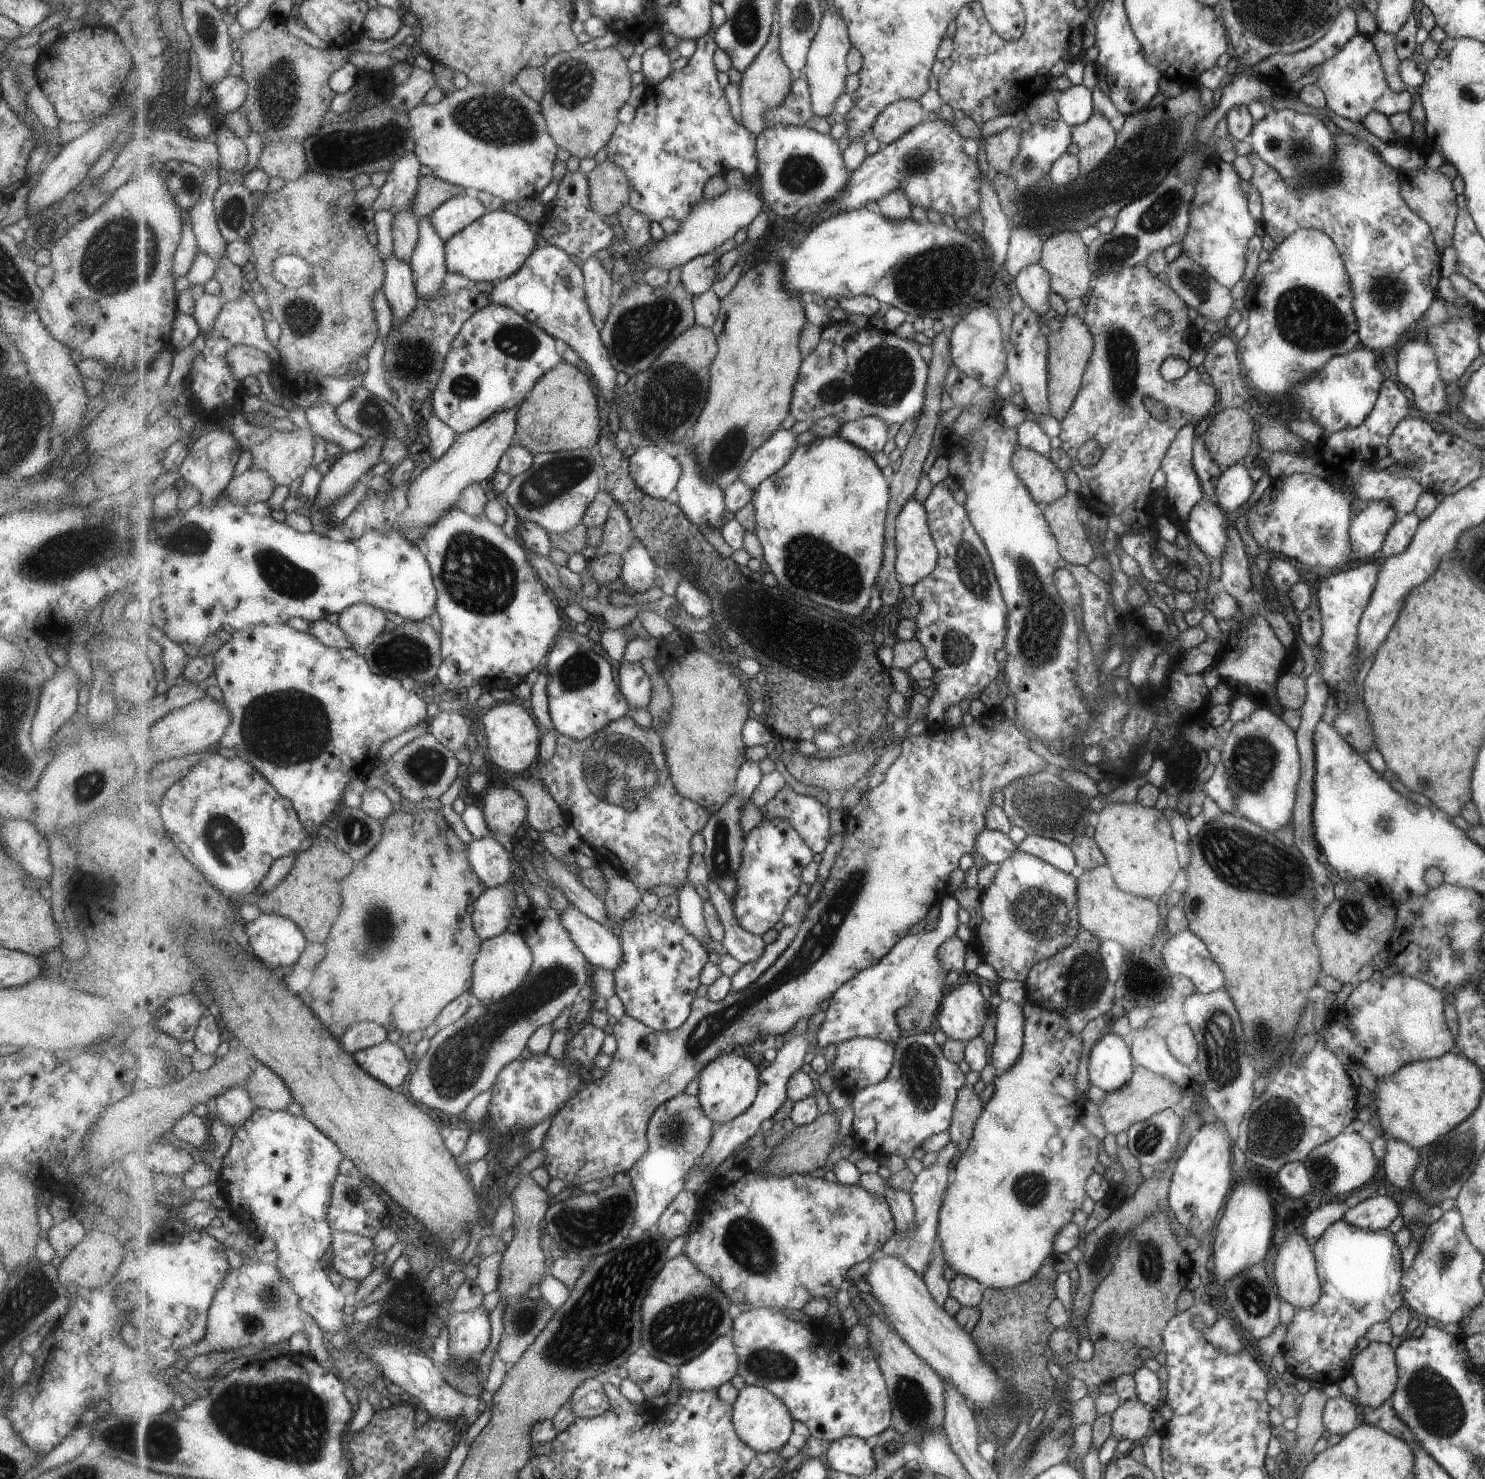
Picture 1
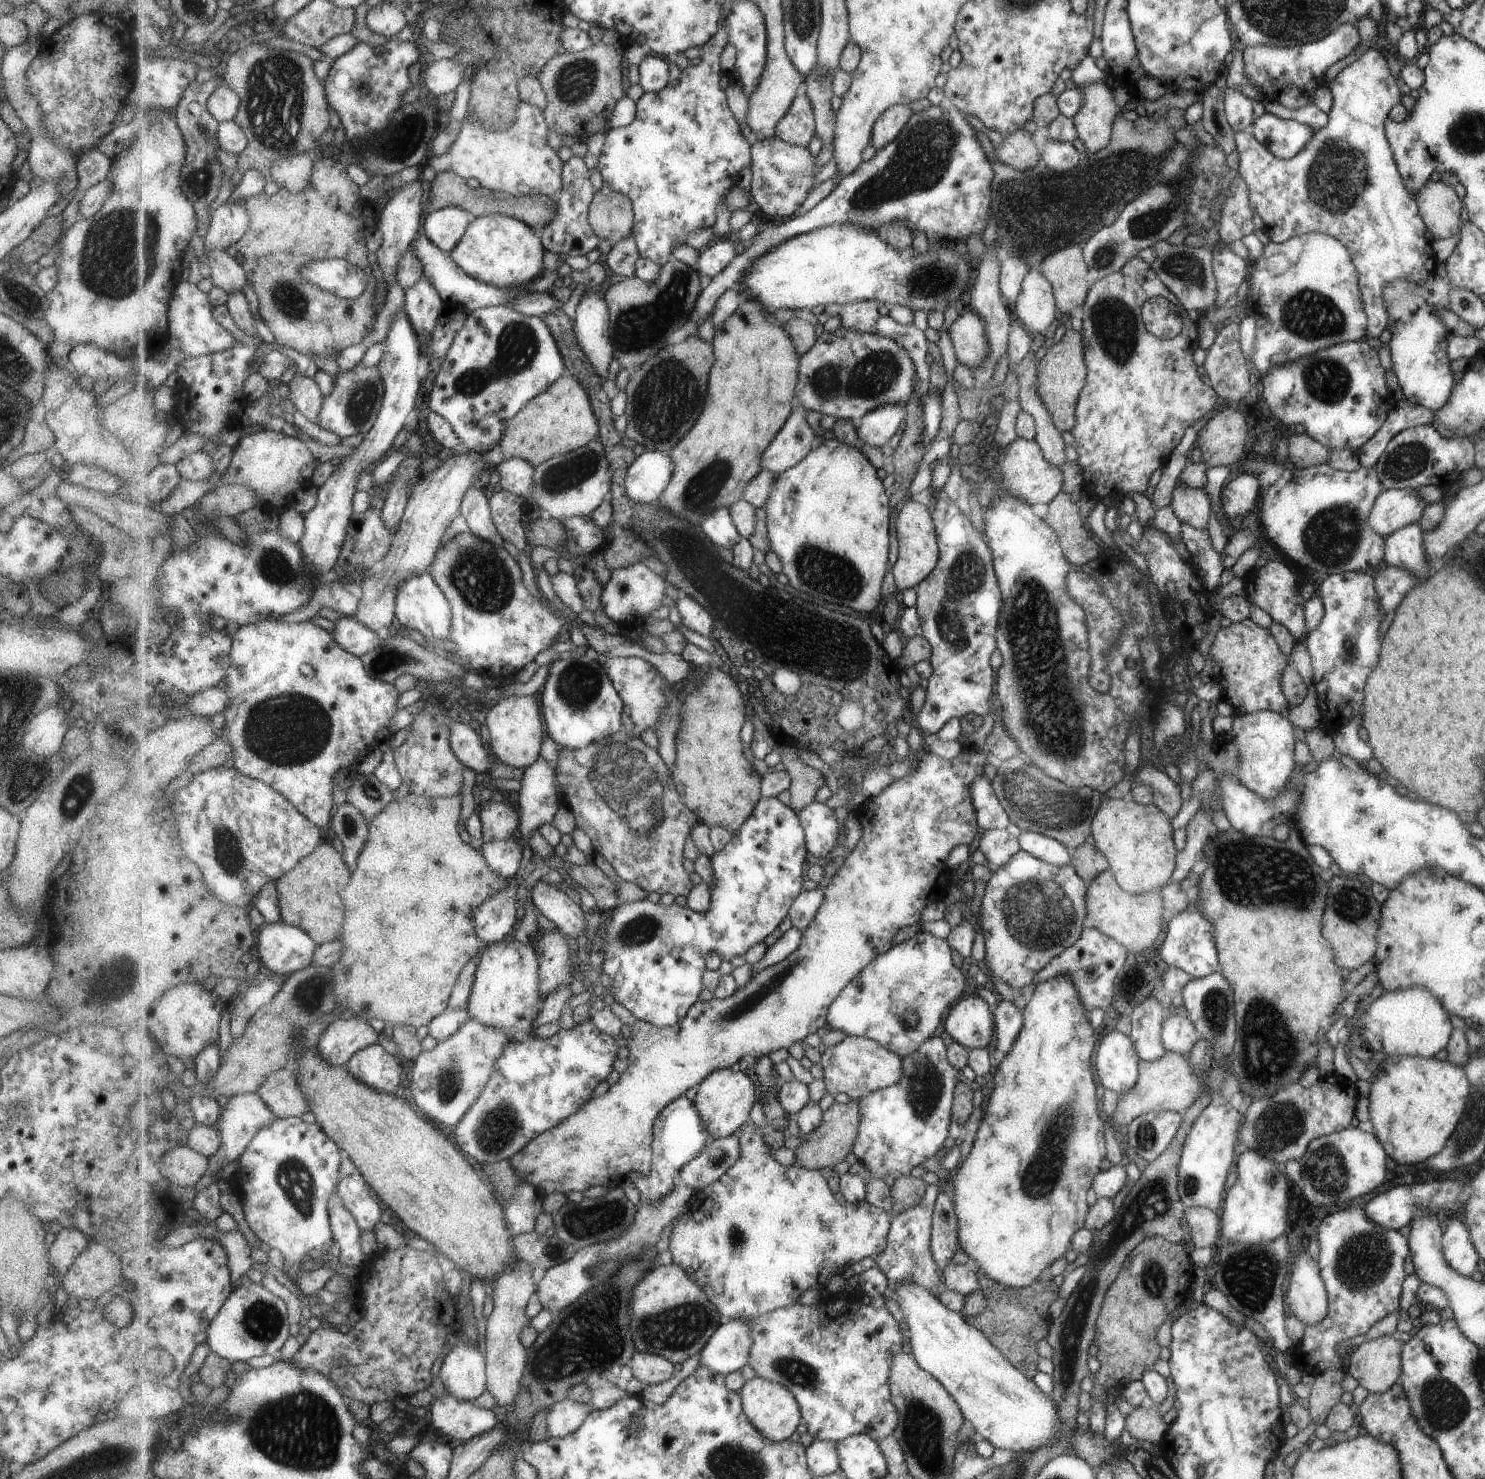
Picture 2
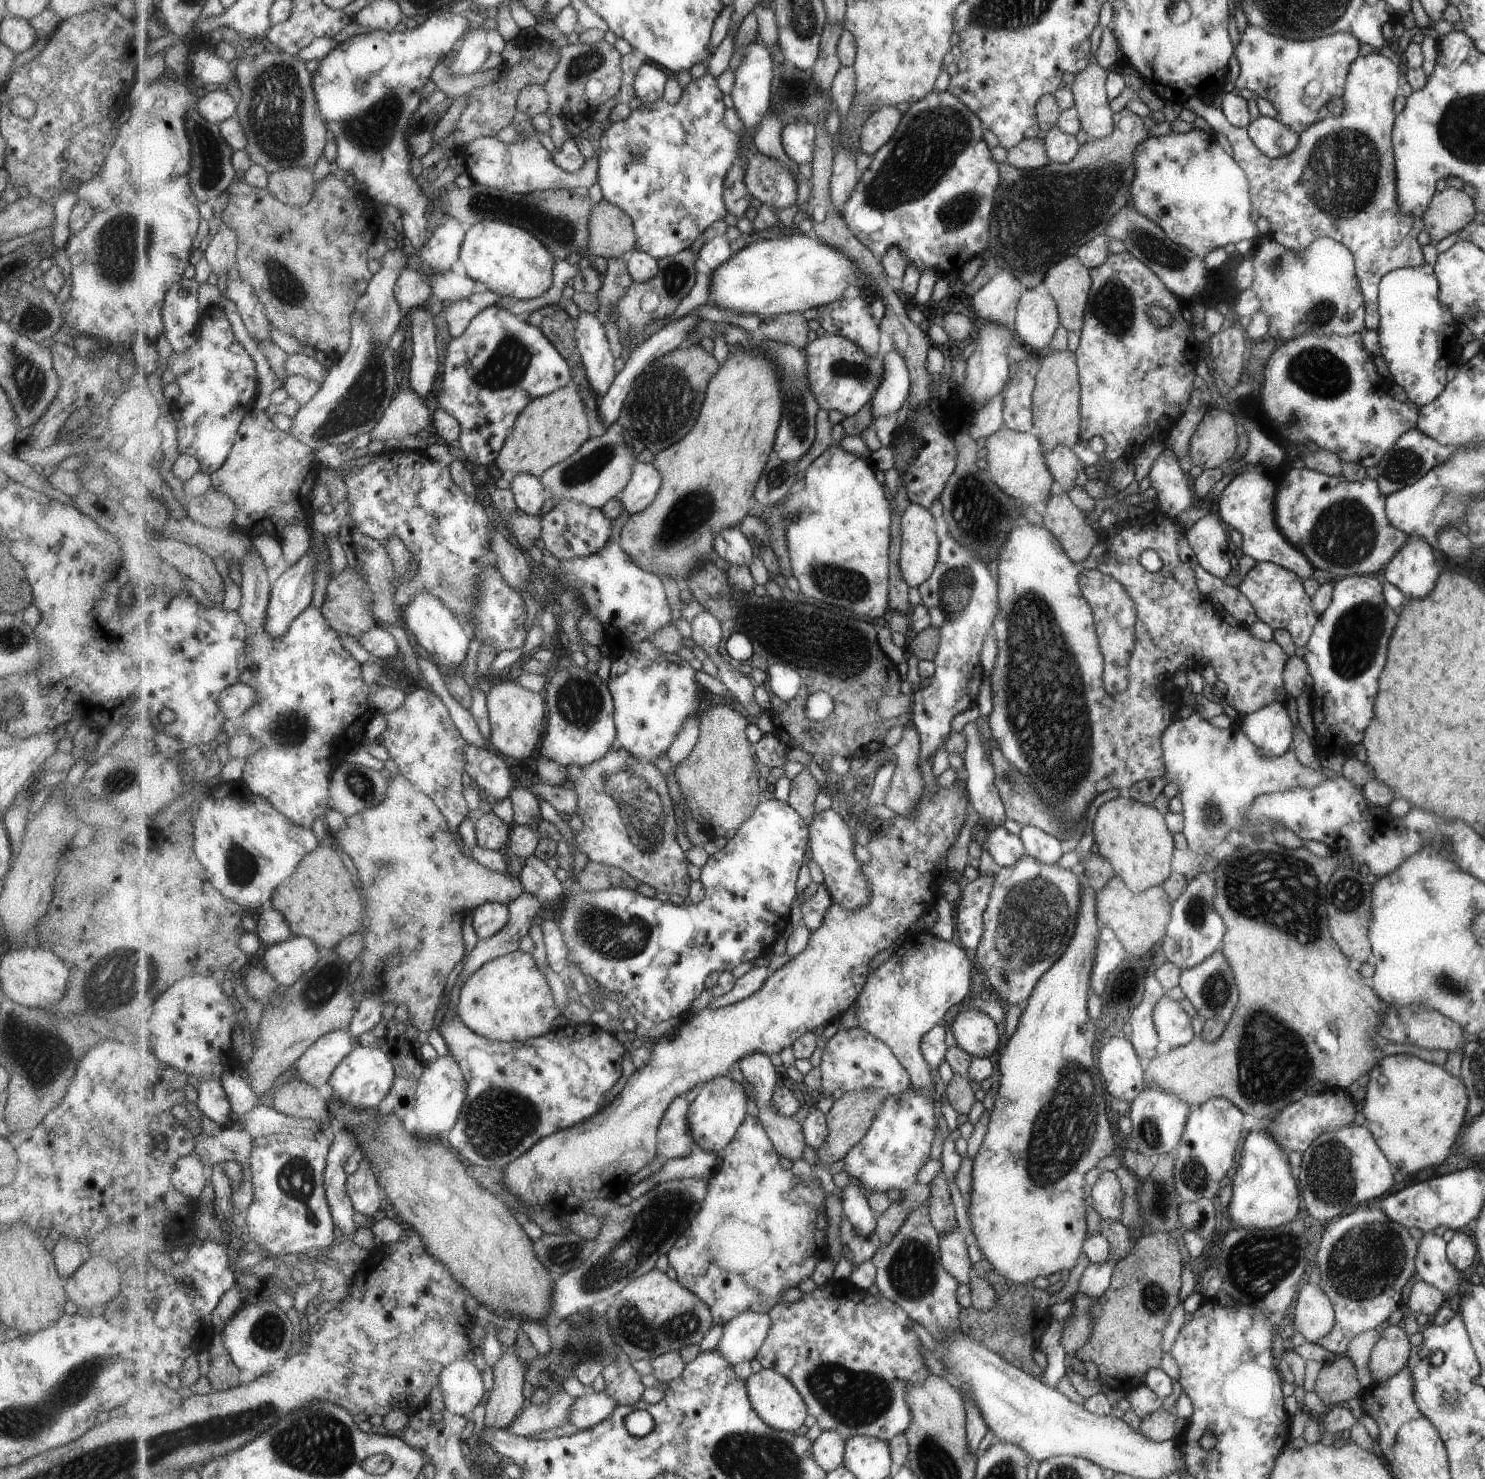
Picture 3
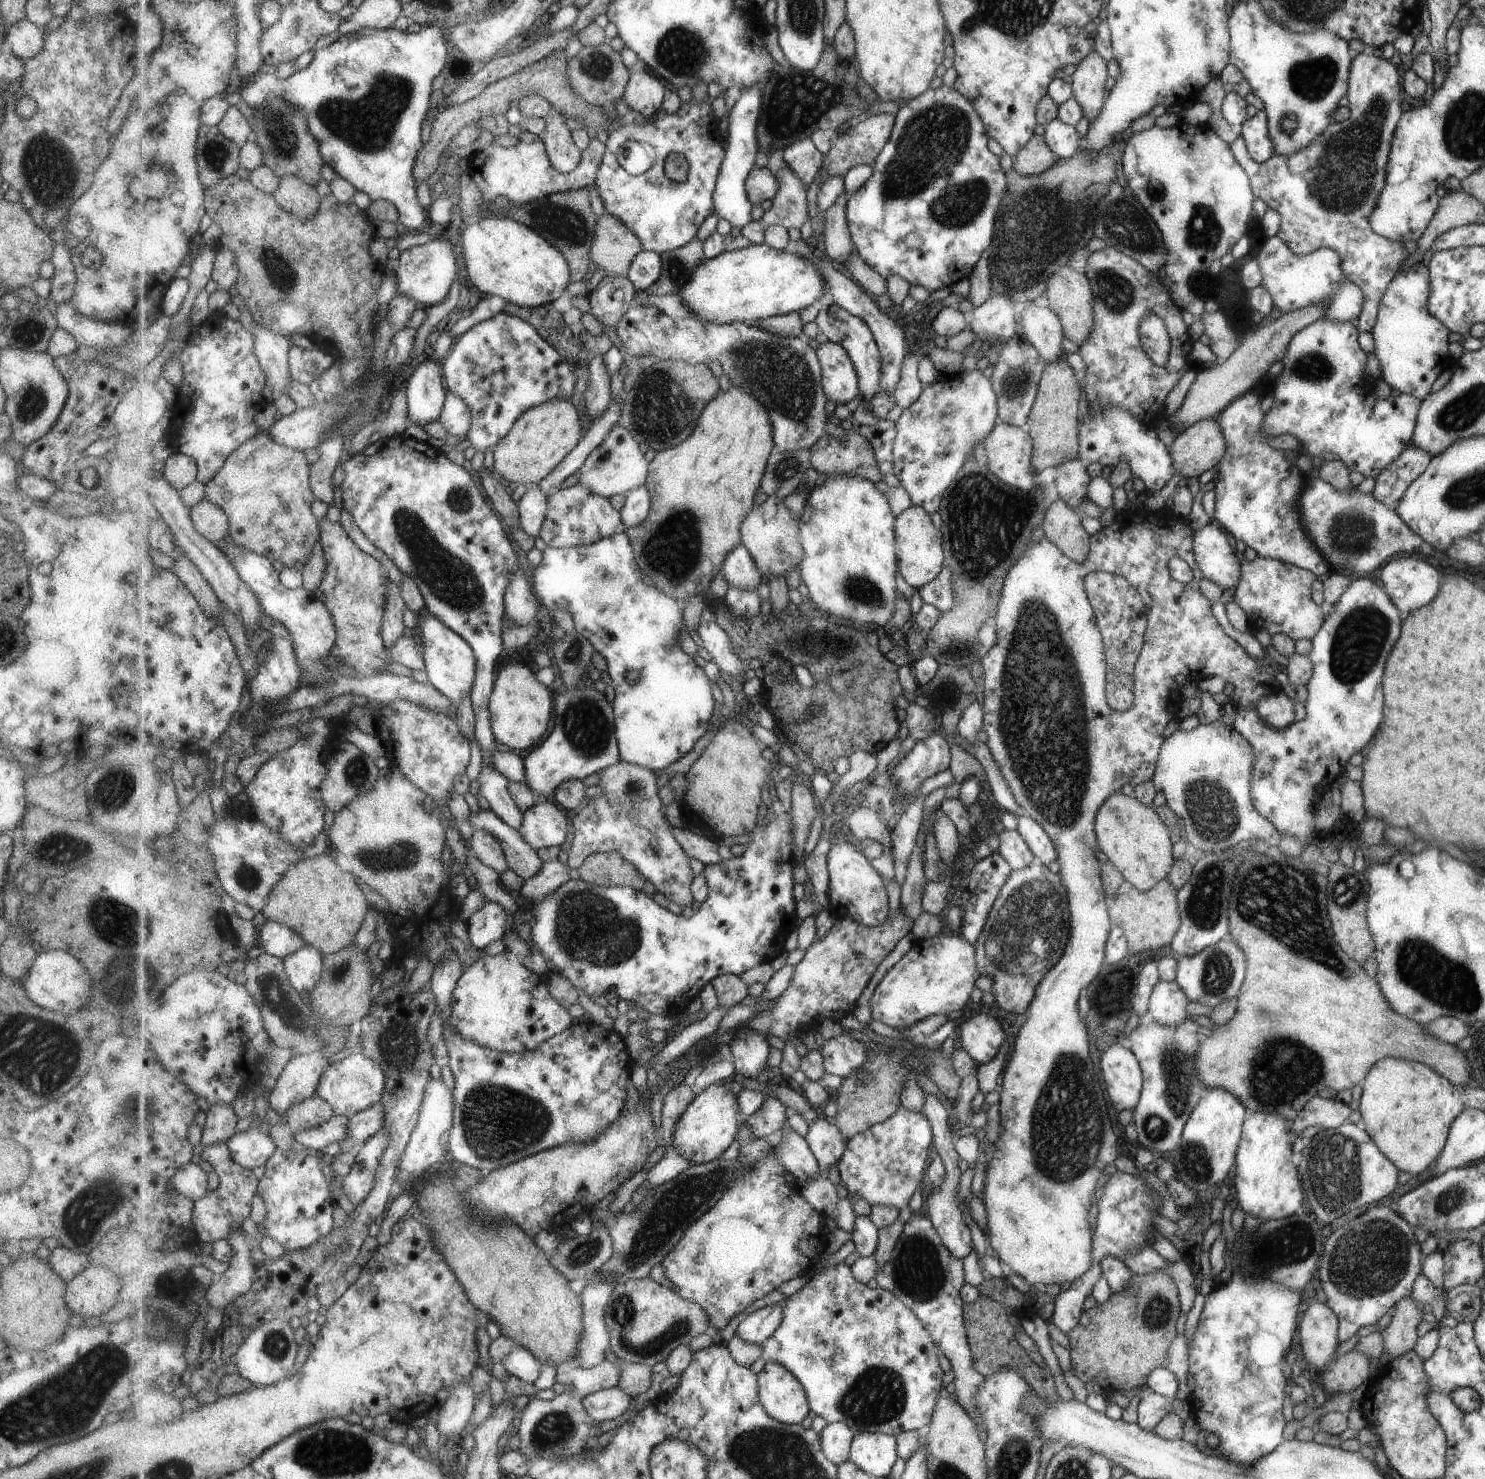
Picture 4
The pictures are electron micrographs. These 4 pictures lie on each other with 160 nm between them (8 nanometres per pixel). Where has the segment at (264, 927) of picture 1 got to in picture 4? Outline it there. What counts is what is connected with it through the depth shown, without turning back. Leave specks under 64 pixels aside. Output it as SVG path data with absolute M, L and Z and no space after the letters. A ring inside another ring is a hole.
M313 945L303 946L284 960L291 984L299 992L312 993L324 975L324 957Z

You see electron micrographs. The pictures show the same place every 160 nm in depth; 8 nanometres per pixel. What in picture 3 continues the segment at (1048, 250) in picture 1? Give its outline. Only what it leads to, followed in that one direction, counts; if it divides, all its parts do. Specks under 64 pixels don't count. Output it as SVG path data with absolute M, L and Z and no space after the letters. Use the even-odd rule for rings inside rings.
M1075 255L1060 259L1048 268L1042 280L1047 292L1054 298L1058 312L1058 324L1066 331L1080 330L1087 310L1089 269Z

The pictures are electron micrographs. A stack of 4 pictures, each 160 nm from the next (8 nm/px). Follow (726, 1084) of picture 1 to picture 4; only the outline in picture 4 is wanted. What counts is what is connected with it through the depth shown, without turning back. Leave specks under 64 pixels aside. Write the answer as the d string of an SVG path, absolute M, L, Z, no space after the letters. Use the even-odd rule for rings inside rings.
M709 1085L696 1096L680 1118L680 1122L676 1124L675 1154L688 1158L695 1165L719 1159L719 1156L735 1142L738 1136L739 1119L737 1120L737 1116L740 1114L738 1095L727 1091L723 1085Z

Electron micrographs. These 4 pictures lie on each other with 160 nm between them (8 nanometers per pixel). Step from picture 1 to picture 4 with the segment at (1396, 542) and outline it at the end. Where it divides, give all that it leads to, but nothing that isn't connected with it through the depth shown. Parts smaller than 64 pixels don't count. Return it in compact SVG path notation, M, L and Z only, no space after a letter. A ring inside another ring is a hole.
M1405 555L1399 560L1391 558L1375 575L1383 582L1385 594L1401 616L1431 603L1441 582L1439 570L1435 570L1423 558L1413 558L1413 555Z

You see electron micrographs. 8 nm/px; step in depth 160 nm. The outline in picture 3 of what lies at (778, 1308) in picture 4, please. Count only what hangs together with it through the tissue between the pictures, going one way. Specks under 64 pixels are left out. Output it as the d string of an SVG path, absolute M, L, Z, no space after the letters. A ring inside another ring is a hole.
M744 1312L724 1325L723 1336L715 1349L719 1349L721 1354L729 1360L729 1362L732 1362L734 1366L743 1361L753 1360L763 1346L771 1327L772 1316L769 1313Z

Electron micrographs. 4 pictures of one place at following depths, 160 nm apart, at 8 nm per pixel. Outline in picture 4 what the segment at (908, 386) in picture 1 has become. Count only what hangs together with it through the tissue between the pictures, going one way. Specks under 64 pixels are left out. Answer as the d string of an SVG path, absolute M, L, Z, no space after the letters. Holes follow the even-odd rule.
M827 341L817 348L822 364L824 389L837 405L856 404L860 395L859 376L852 356L841 344Z

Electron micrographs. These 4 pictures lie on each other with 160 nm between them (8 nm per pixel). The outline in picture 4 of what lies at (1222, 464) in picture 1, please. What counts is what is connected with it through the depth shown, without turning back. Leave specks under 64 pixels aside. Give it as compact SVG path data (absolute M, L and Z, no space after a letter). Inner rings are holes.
M1210 417L1184 428L1168 449L1174 472L1183 478L1192 476L1197 478L1222 460L1225 440L1217 419Z

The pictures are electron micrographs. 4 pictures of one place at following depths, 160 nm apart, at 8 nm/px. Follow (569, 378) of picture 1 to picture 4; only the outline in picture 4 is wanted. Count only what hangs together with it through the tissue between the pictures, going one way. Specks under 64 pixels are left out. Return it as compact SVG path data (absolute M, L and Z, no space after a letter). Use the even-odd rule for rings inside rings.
M549 399L539 406L530 408L514 424L513 430L501 439L494 450L494 470L500 473L509 483L523 485L539 484L550 472L553 472L565 457L581 442L586 423L584 416L571 404L570 400Z

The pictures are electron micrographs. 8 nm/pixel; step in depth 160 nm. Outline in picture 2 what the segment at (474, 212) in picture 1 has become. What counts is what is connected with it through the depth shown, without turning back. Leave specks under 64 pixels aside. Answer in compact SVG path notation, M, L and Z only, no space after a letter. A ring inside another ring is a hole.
M445 207L427 216L423 230L441 250L451 253L464 238L473 220L470 212L459 207Z

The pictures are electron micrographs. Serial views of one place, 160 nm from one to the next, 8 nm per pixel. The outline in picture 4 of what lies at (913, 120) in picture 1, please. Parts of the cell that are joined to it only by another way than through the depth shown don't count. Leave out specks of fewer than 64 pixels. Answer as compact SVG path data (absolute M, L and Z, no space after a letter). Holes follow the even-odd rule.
M879 113L878 115L866 116L853 123L841 136L835 136L832 140L831 150L826 154L824 166L820 172L821 185L825 180L829 180L831 176L844 176L850 168L857 165L873 166L877 157L884 149L884 146L892 138L896 116L893 114Z

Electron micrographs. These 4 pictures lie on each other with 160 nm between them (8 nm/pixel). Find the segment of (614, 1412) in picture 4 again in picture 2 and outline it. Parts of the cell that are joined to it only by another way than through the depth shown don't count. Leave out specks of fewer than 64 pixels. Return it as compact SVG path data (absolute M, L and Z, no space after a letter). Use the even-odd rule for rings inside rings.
M565 1399L551 1406L546 1416L547 1436L563 1438L576 1431L594 1411L591 1403Z

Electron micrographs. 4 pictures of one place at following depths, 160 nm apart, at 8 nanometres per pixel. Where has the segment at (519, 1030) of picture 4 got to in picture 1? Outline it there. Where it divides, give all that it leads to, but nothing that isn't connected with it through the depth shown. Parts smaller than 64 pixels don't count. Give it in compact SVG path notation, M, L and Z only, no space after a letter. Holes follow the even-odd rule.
M505 931L499 936L483 941L479 958L474 964L473 986L475 1003L485 1006L511 996L523 983L534 963L534 954L523 932Z

